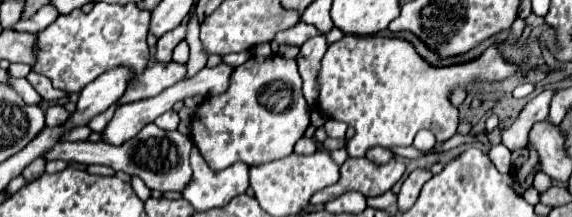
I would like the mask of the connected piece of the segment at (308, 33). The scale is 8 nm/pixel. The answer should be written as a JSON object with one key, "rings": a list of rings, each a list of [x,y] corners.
{"rings":[[[297,22],[295,26],[291,26],[289,30],[281,30],[275,34],[275,42],[277,44],[293,44],[293,46],[303,46],[305,40],[309,40],[311,36],[317,36],[319,30],[311,24],[303,24]]]}

